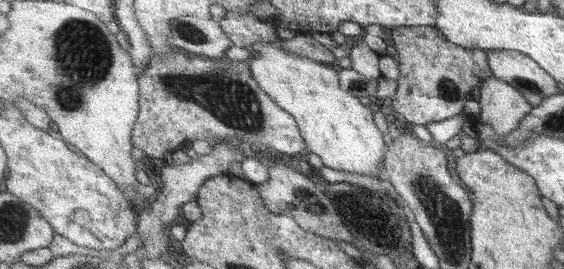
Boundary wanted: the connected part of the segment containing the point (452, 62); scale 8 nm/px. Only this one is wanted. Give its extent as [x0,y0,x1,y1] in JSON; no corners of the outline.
[392,26,495,125]

